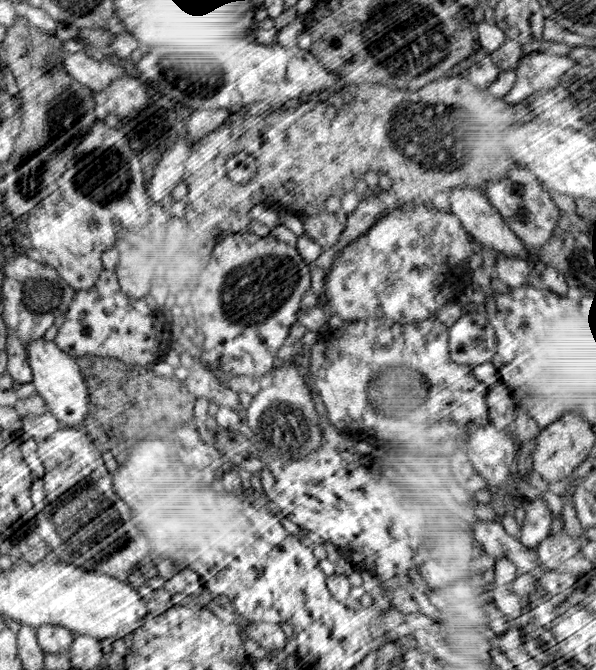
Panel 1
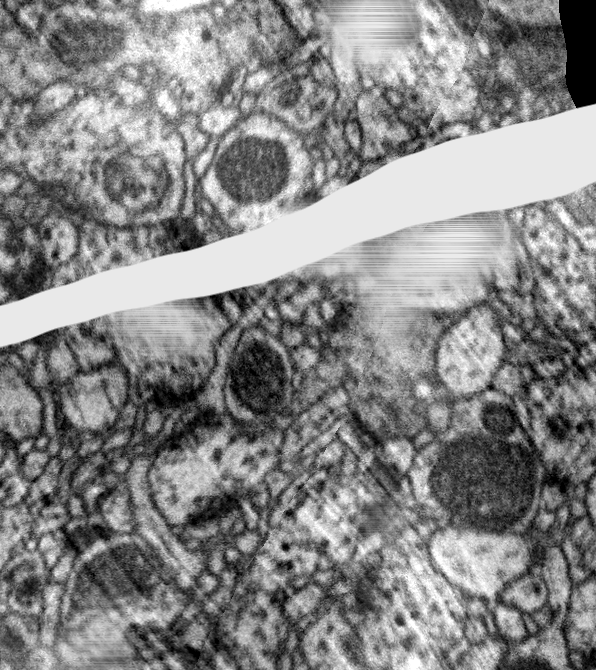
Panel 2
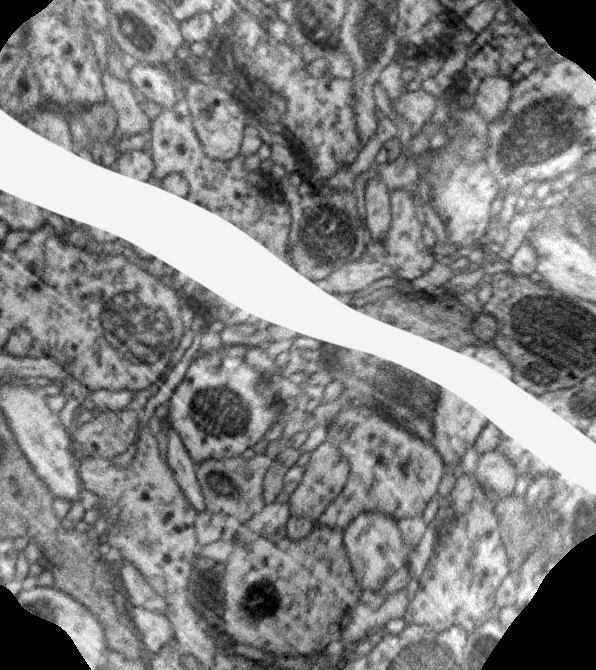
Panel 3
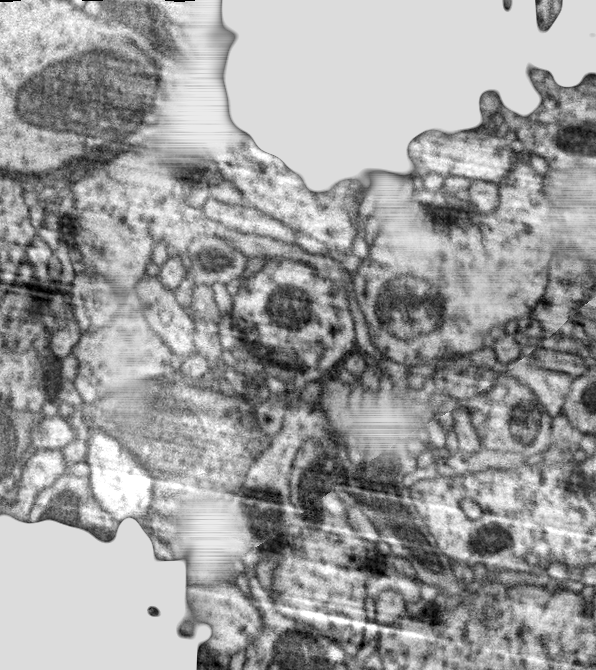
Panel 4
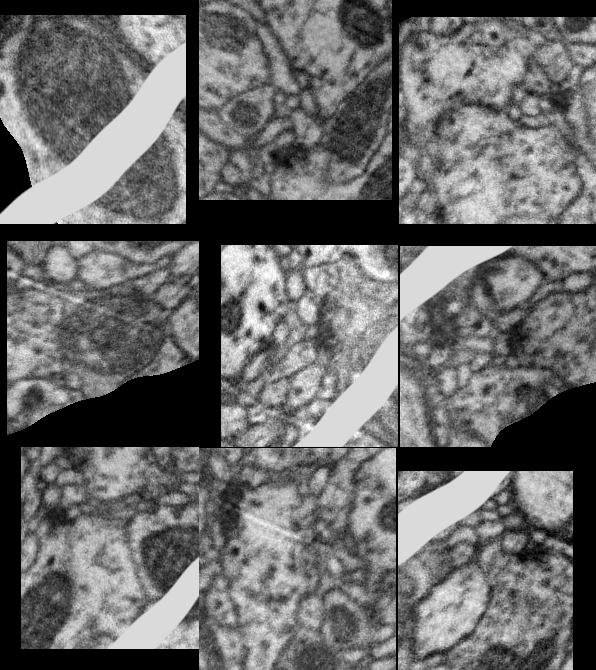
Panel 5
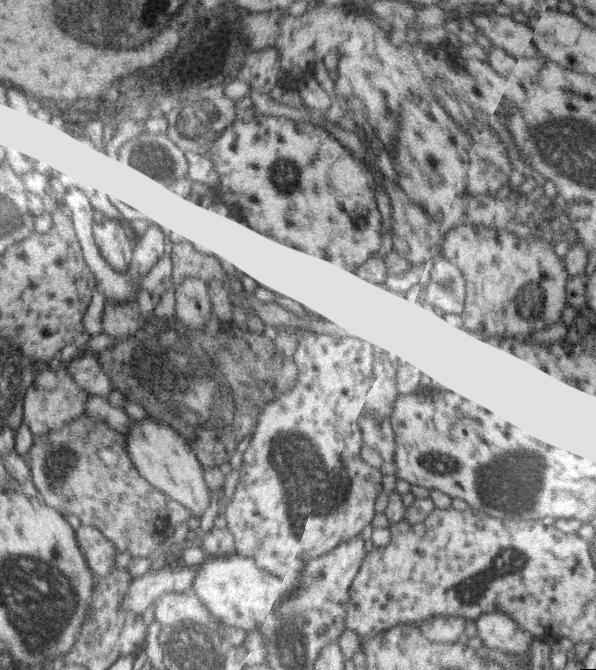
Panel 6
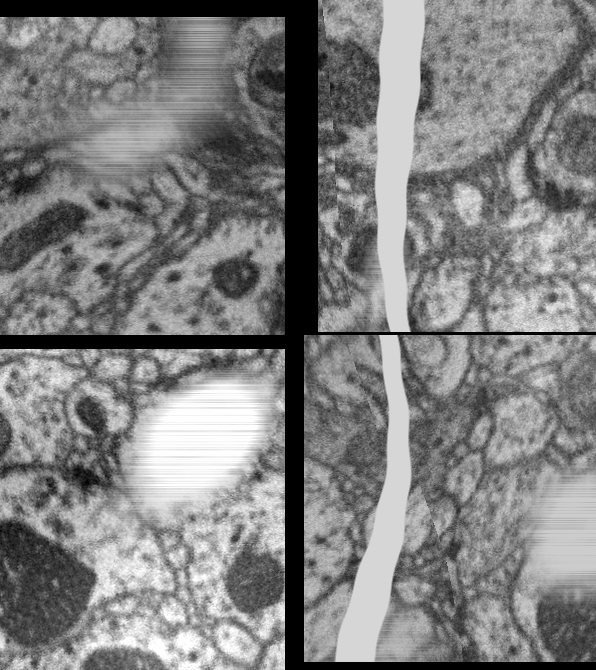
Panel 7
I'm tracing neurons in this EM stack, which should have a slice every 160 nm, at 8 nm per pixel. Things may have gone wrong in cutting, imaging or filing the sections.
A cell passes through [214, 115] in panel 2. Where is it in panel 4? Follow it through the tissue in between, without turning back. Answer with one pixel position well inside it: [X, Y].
[244, 219]

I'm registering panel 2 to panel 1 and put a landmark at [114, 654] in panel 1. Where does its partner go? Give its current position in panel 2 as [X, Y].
[482, 604]

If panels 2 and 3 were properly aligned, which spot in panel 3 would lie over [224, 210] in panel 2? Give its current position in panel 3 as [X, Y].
[219, 370]

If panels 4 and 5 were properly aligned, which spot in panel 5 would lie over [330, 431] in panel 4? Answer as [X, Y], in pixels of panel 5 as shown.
[293, 176]

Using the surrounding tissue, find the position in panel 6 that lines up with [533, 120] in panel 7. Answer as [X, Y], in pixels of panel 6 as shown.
[0, 67]

